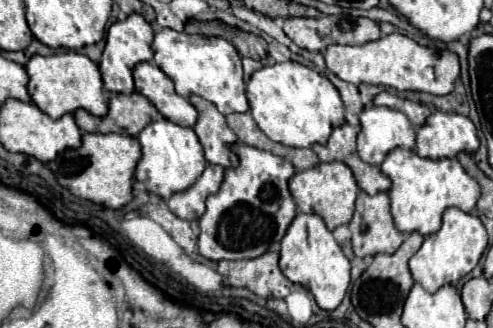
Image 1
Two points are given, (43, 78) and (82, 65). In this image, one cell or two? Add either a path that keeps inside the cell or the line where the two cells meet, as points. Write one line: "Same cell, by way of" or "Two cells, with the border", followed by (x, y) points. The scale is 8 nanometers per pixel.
Same cell, by way of (57, 76), (69, 73)

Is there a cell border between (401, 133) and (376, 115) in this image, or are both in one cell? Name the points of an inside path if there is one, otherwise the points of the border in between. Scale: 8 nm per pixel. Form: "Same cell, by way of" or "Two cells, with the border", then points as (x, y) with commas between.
Same cell, by way of (397, 131)

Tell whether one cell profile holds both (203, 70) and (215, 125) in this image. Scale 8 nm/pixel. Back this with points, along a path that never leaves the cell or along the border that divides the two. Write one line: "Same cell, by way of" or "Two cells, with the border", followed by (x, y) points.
Two cells, with the border (189, 99), (189, 97), (193, 95), (201, 96), (202, 98), (205, 98), (206, 100), (213, 102), (216, 105), (216, 108), (226, 117)

